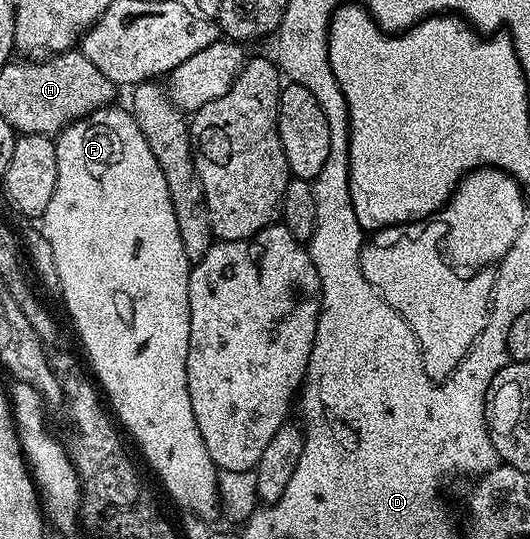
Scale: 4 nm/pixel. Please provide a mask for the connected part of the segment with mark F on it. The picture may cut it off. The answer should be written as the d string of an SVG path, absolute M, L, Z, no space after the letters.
M116 107L99 108L89 116L84 116L73 124L67 124L55 137L58 182L54 186L54 198L50 198L50 206L46 206L42 217L44 240L52 251L52 264L56 267L57 278L60 279L60 292L64 295L64 304L72 315L72 324L76 327L81 342L84 343L84 352L88 355L89 362L92 363L91 371L94 376L96 371L95 379L106 393L110 408L112 403L111 411L115 419L122 428L124 423L123 431L125 433L128 431L132 435L133 442L140 447L141 454L148 459L149 466L156 471L157 478L164 483L165 490L172 495L173 502L181 504L186 511L193 512L196 516L212 516L218 512L218 505L221 503L220 486L217 484L218 469L210 458L210 450L206 450L206 442L202 442L198 422L194 422L194 406L190 406L190 390L186 378L186 354L190 346L190 294L188 293L192 273L190 261L186 258L186 250L182 250L182 237L178 235L178 218L174 218L174 206L170 202L166 174L162 174L162 166L158 166L158 161L155 160L149 144L146 143L146 138L142 138L142 130L138 130L138 122L134 122L131 111L127 107Z

